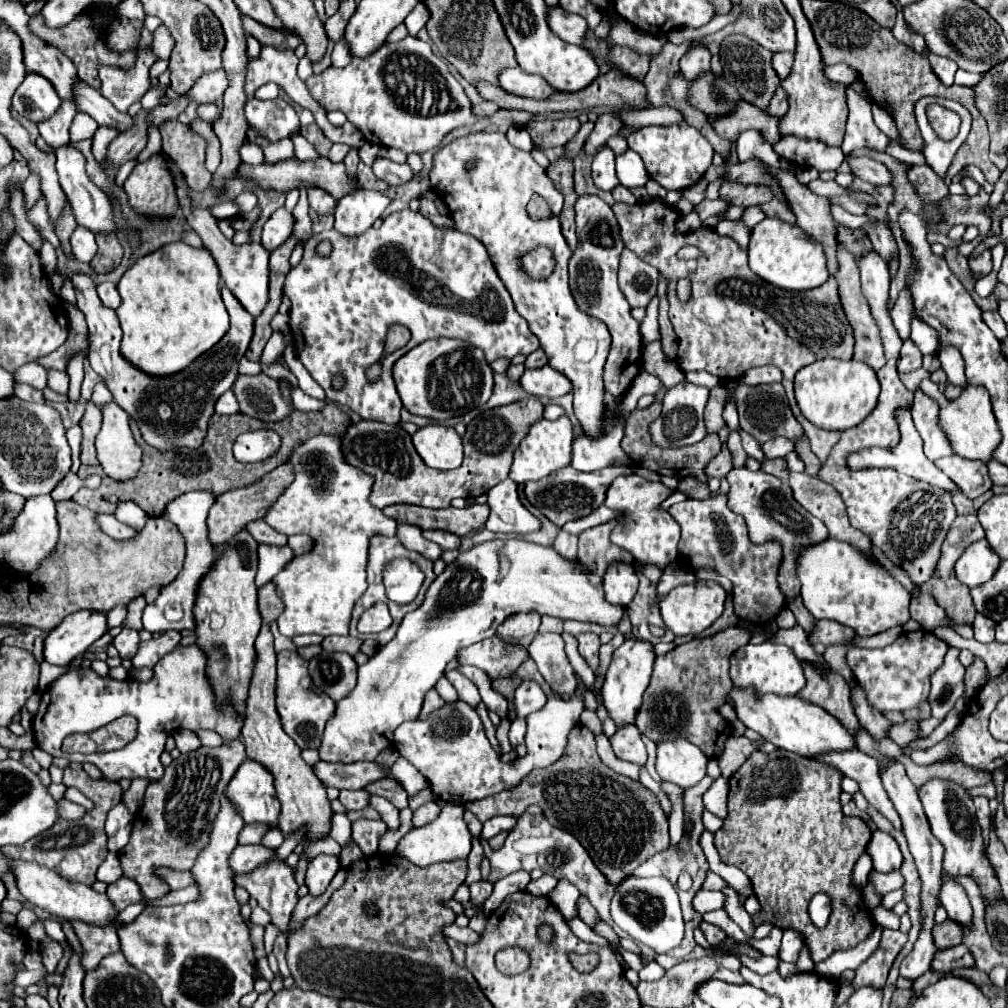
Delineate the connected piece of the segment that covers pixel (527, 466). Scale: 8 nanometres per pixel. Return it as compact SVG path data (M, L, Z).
M566 415L556 421L540 419L530 427L528 435L522 439L520 447L514 451L510 479L516 483L544 479L550 473L554 473L556 469L570 465L570 453L572 453L572 423L570 423L570 419Z

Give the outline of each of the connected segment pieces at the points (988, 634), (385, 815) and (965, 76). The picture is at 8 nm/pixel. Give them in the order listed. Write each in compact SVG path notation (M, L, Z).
M982 613L976 615L974 623L972 623L972 629L974 629L974 639L980 641L980 643L992 643L994 641L994 621L984 617Z
M370 795L370 807L374 807L382 815L382 821L388 825L388 829L396 831L400 827L400 811L396 807L392 807L390 801Z
M958 69L956 71L956 85L966 85L966 87L972 87L972 85L976 85L980 81L980 77L976 75L976 73L968 73L968 71L964 71L964 69Z

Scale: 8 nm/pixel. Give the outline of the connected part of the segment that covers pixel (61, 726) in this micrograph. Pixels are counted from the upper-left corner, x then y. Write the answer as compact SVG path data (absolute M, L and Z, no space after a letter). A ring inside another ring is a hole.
M178 645L174 651L170 651L164 659L160 659L154 667L154 675L150 681L134 681L132 677L118 681L112 677L100 677L92 669L82 667L70 667L64 675L60 675L56 681L50 683L50 687L44 691L44 711L42 721L44 727L34 727L38 747L52 757L64 757L60 743L70 733L88 733L98 729L100 725L106 725L112 719L118 719L122 715L132 715L138 719L138 735L136 743L150 745L152 751L136 751L136 757L130 757L130 763L118 763L118 765L98 765L104 779L118 781L122 777L136 779L146 777L150 781L156 781L164 775L164 767L160 763L160 755L164 751L166 735L174 729L210 729L216 731L224 741L240 737L240 729L244 725L244 715L236 713L236 707L230 699L218 701L216 693L212 691L212 683L206 675L208 655L198 647L182 647Z

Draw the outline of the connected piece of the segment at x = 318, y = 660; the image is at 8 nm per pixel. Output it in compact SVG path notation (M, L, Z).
M322 651L308 661L308 673L314 685L334 701L346 697L356 685L356 663L348 653Z

